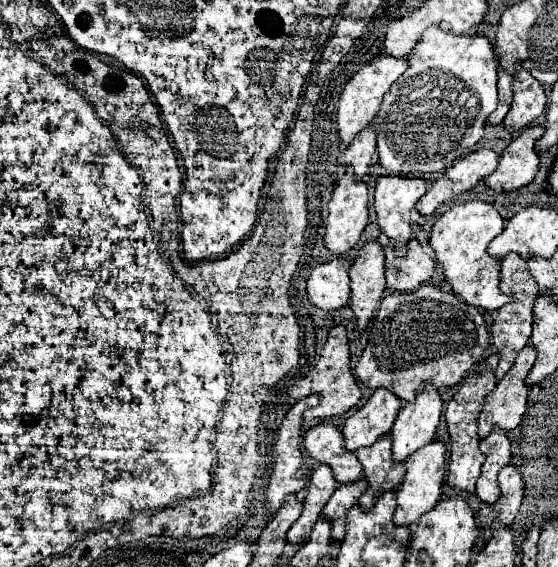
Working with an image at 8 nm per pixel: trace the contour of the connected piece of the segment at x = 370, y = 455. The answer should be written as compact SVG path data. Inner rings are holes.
M383 435L379 441L375 441L369 447L361 447L357 451L357 459L363 465L363 475L367 477L369 485L367 491L361 495L359 505L361 509L369 509L379 493L397 489L405 475L405 465L403 461L395 461L391 453L391 437Z

